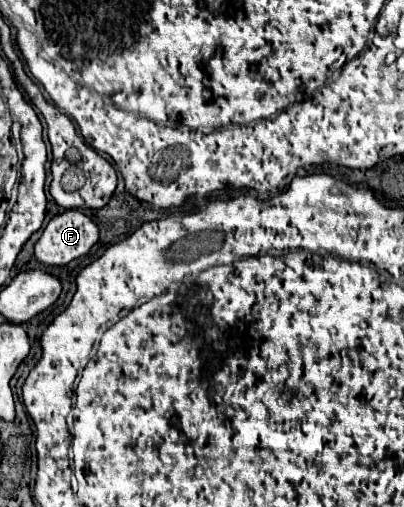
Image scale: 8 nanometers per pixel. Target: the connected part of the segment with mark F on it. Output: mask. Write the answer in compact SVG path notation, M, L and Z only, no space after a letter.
M72 209L50 219L42 237L34 245L34 257L44 265L68 265L90 251L98 241L96 223Z

